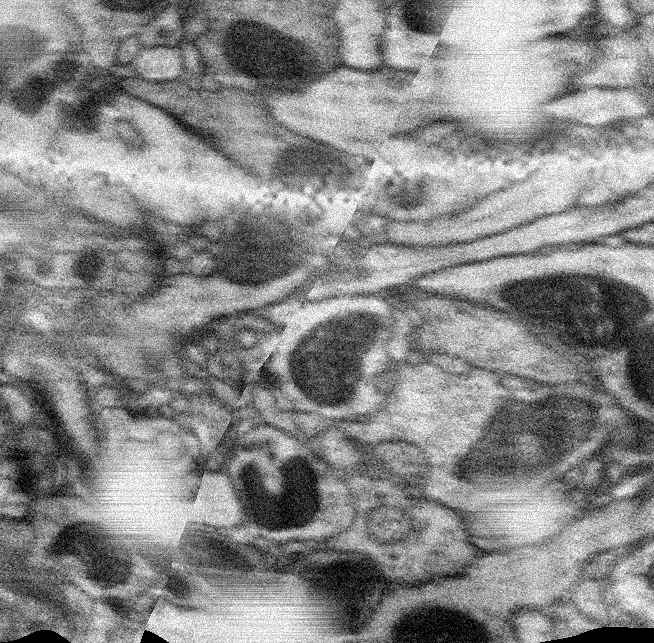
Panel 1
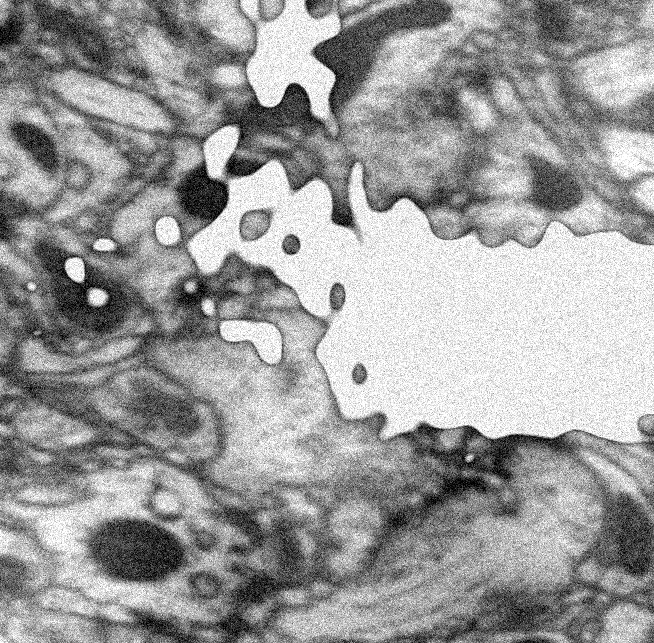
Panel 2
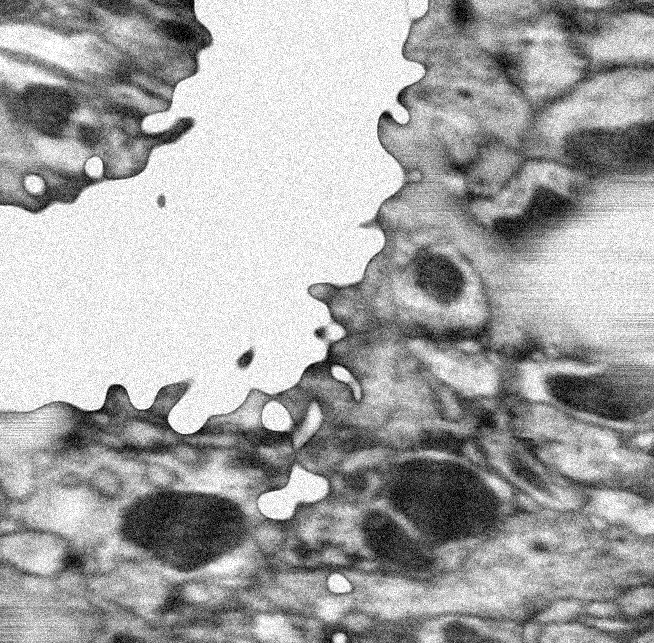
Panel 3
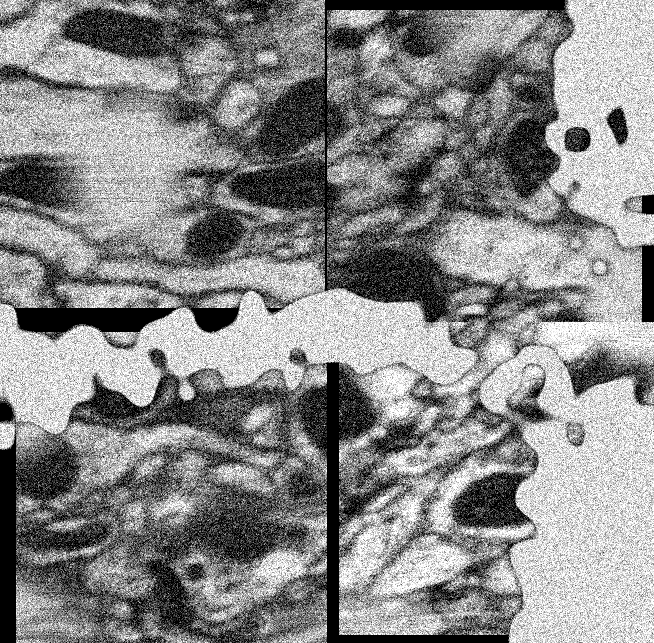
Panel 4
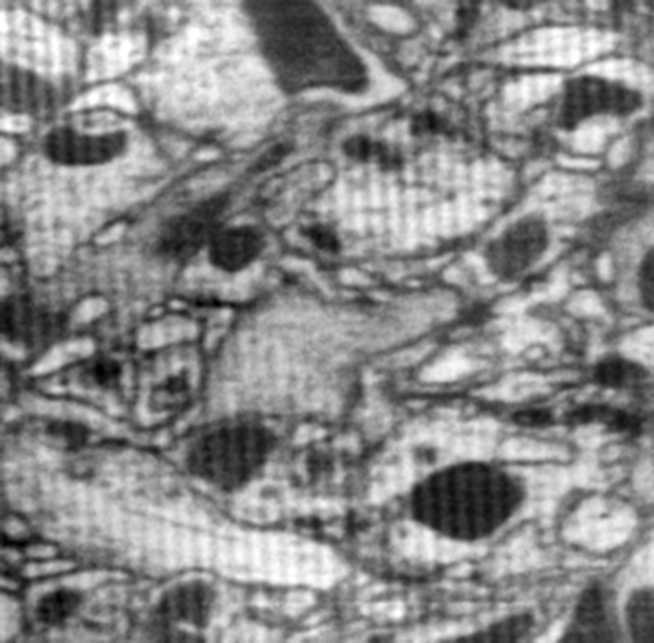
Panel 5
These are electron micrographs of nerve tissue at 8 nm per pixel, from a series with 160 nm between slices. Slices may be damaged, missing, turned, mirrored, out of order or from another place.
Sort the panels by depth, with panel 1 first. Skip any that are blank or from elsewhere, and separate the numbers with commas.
1, 4, 3, 5, 2

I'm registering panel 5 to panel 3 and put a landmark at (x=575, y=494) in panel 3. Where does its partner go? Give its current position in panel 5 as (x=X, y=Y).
(x=94, y=434)

